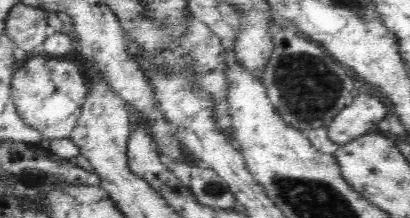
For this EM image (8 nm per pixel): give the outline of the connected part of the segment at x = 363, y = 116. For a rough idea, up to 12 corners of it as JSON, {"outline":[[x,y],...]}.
{"outline":[[359,94],[326,132],[339,146],[387,116],[373,94]]}

